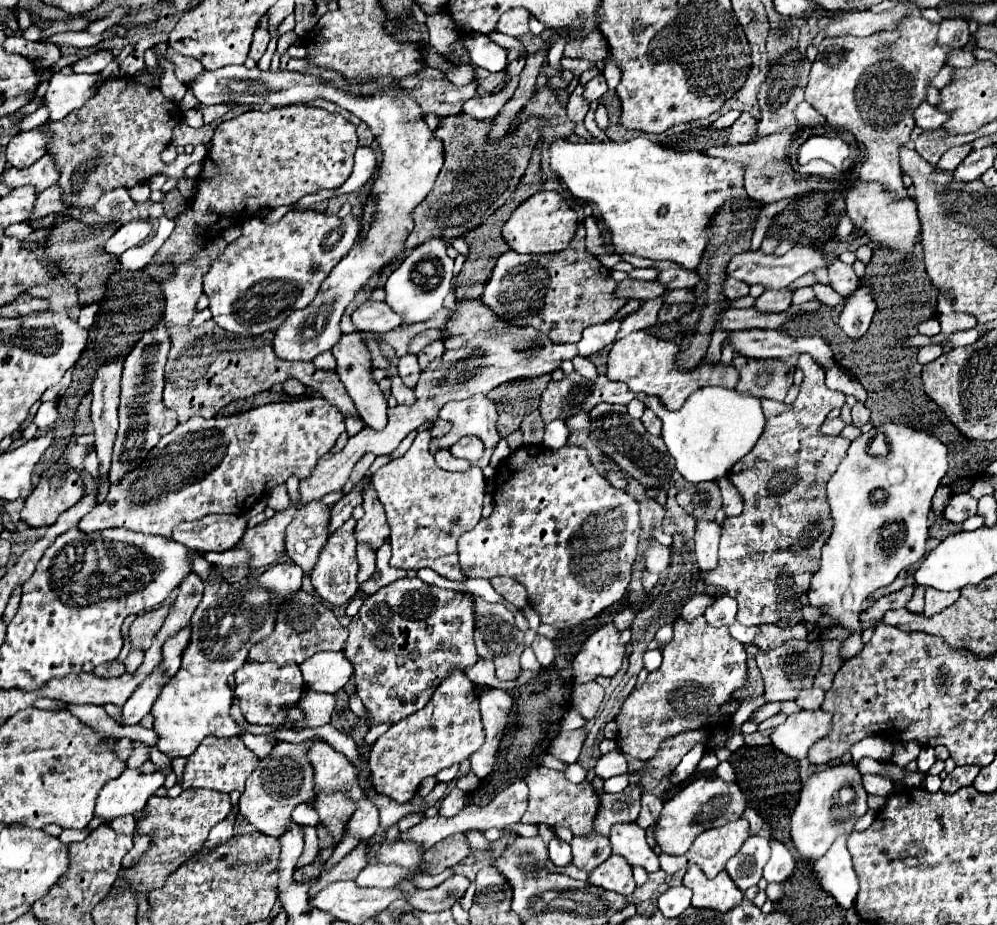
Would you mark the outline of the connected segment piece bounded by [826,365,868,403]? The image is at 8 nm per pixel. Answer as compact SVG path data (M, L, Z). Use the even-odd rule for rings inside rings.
M834 365L830 371L826 371L826 387L842 391L844 395L852 395L862 403L868 399L868 393L860 385L860 381L856 381L846 369L842 369L838 365Z

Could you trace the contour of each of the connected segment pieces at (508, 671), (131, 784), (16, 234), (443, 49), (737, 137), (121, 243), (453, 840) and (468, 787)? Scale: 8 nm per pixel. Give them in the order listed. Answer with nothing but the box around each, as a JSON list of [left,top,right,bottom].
[[472,595,524,677],[96,769,166,821],[6,223,32,239],[426,13,458,59],[728,113,756,143],[106,219,154,255],[422,833,470,875],[456,771,480,793]]

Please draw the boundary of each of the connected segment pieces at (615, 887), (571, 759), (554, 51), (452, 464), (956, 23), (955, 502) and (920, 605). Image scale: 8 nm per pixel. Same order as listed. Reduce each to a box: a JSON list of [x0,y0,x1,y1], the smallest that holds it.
[[588,855,636,895],[550,729,584,763],[547,36,567,69],[434,451,470,471],[938,19,970,47],[944,493,978,523],[906,587,924,613]]

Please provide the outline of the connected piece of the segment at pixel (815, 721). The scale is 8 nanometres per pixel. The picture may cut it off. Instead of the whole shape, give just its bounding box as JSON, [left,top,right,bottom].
[770,709,832,759]

